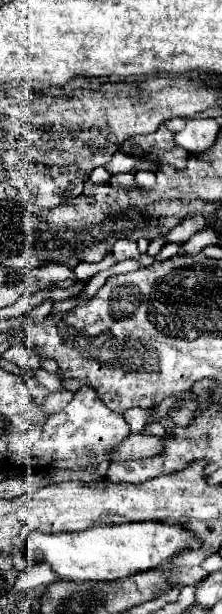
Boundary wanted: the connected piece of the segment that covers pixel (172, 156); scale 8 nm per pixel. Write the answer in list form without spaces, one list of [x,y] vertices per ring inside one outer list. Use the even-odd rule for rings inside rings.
[[[160,126],[154,134],[128,138],[120,146],[120,150],[124,154],[134,156],[134,158],[152,160],[158,164],[168,164],[168,166],[174,166],[178,170],[186,168],[186,160],[190,156],[184,148],[176,146],[174,132],[170,132],[166,126]]]

